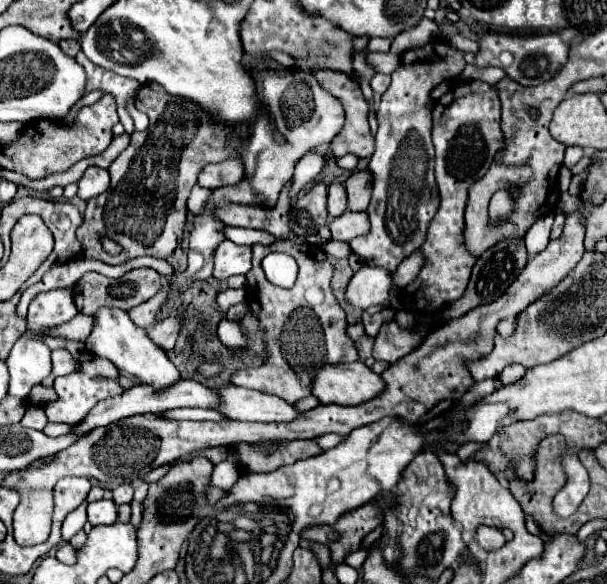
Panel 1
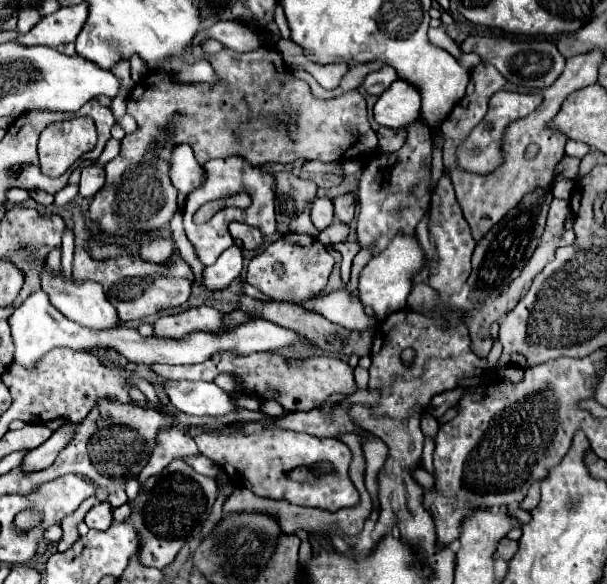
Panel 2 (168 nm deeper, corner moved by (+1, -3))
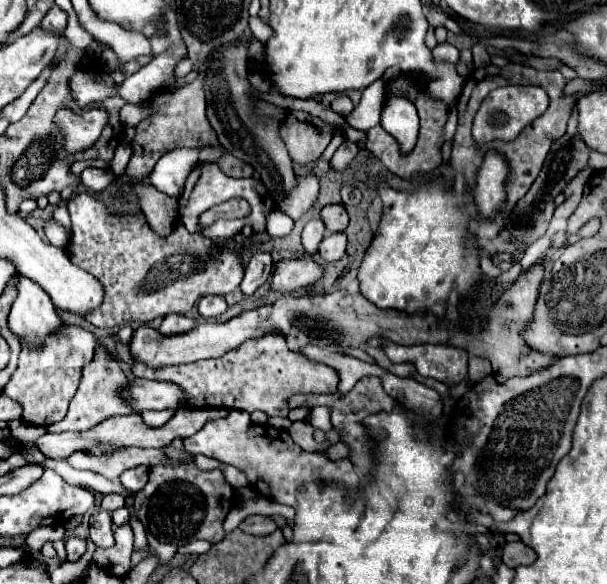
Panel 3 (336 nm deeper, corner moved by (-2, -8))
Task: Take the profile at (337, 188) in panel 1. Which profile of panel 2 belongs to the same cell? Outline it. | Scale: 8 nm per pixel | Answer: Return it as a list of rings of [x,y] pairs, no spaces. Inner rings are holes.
[[[318,197],[312,205],[312,211],[310,211],[310,217],[312,217],[312,223],[318,227],[318,229],[326,229],[332,221],[334,221],[334,205],[332,205],[332,199],[328,197]]]

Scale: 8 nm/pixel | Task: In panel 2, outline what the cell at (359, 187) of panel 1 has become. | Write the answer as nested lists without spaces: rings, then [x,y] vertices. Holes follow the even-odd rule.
[[[344,193],[334,199],[334,215],[342,223],[350,223],[354,219],[354,213],[356,213],[356,199],[352,193]]]

